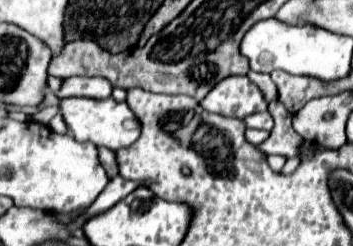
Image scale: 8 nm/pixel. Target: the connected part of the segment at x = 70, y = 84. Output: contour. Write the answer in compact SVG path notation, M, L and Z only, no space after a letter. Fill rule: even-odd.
M69 77L63 79L61 89L57 91L59 99L65 97L91 97L91 99L105 99L111 95L111 83L103 77Z

